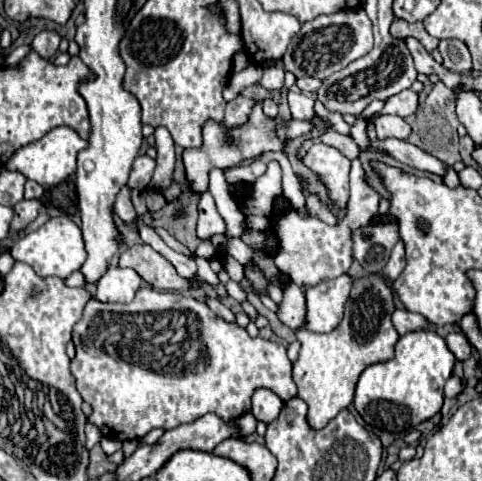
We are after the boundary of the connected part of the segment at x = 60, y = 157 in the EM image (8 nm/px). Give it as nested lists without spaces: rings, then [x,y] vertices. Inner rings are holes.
[[[56,127],[56,129],[48,131],[42,139],[20,147],[8,159],[6,167],[12,169],[12,171],[24,173],[28,179],[32,179],[32,181],[36,181],[40,185],[52,187],[52,185],[62,183],[66,177],[70,177],[76,171],[76,155],[78,155],[78,151],[82,151],[86,147],[88,147],[88,141],[82,139],[72,127]]]

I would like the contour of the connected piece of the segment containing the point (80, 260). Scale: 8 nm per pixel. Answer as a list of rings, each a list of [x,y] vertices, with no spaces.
[[[52,217],[46,225],[42,225],[36,231],[30,231],[28,235],[16,239],[14,247],[10,249],[12,257],[16,261],[28,263],[40,277],[70,277],[74,271],[78,271],[84,265],[86,259],[86,249],[84,249],[84,239],[80,227],[68,219],[68,217]]]

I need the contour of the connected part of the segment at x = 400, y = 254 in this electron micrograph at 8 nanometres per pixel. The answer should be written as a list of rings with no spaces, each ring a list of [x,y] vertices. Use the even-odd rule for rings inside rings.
[[[398,241],[396,247],[394,247],[394,251],[392,251],[392,255],[390,255],[390,261],[386,263],[386,267],[382,269],[380,275],[386,277],[388,281],[396,281],[396,277],[404,269],[404,265],[406,265],[406,259],[404,259],[404,243]]]

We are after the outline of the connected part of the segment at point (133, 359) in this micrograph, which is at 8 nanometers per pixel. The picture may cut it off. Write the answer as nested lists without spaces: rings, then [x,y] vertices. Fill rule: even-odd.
[[[148,287],[148,289],[140,289],[132,303],[102,303],[98,299],[90,299],[86,303],[82,321],[78,321],[76,327],[74,327],[72,341],[76,345],[76,357],[72,359],[72,375],[76,377],[76,389],[78,389],[80,397],[86,403],[92,405],[92,413],[90,413],[88,421],[92,425],[96,425],[104,437],[110,437],[110,439],[120,439],[120,441],[142,439],[152,429],[158,429],[158,427],[160,429],[172,429],[172,427],[178,427],[180,423],[192,423],[194,419],[198,419],[200,415],[206,415],[206,413],[216,413],[224,421],[236,419],[236,415],[242,415],[244,411],[250,409],[250,395],[256,387],[266,387],[266,389],[274,391],[282,401],[288,401],[288,399],[296,397],[296,383],[292,381],[292,363],[290,363],[290,359],[286,355],[286,347],[282,343],[266,341],[266,339],[260,339],[260,337],[252,339],[246,333],[246,329],[238,327],[236,323],[226,323],[206,303],[196,301],[192,297],[184,297],[180,293],[154,291],[154,289]]]

